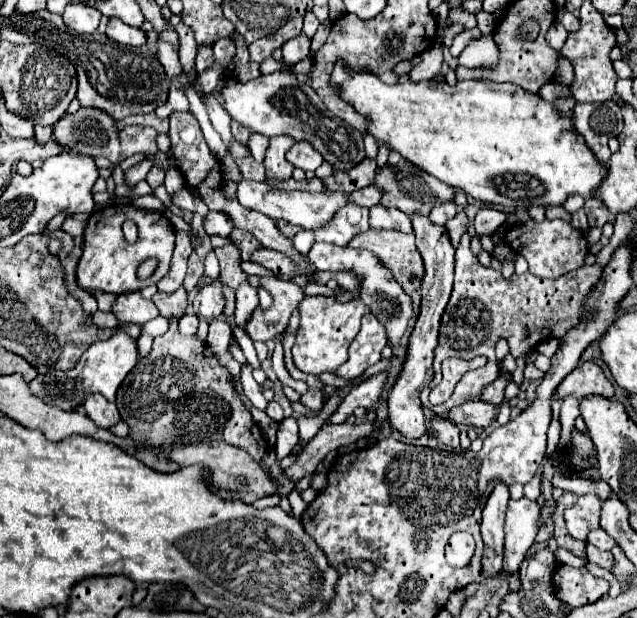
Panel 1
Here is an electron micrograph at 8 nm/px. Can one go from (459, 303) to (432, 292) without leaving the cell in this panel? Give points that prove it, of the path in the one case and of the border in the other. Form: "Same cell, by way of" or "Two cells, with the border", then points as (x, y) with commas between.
Two cells, with the border (433, 378), (433, 357), (438, 343), (441, 315), (443, 315), (446, 304), (449, 302), (454, 285), (454, 256), (456, 248)

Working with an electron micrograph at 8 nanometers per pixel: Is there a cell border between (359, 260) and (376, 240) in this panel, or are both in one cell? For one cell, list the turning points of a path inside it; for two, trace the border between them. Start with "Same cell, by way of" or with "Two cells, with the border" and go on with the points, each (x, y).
Two cells, with the border (348, 246), (358, 250), (370, 251), (370, 254), (373, 254), (374, 258), (377, 258), (378, 262), (388, 270)

